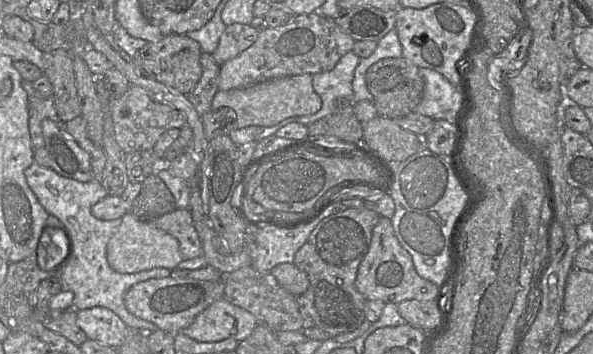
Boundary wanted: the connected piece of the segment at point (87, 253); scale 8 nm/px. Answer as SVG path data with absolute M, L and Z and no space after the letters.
M33 162L24 174L28 186L39 203L49 214L60 220L67 232L70 252L61 271L61 284L63 291L71 291L74 294L73 309L79 311L93 307L104 307L114 312L130 330L144 333L156 332L159 328L155 324L140 319L127 310L124 304L124 295L137 283L153 278L169 277L172 270L154 268L135 274L121 274L109 266L106 258L107 244L119 229L121 219L104 221L91 214L91 208L109 196L103 186L95 180L79 182L64 177L53 169L43 167L36 162Z

